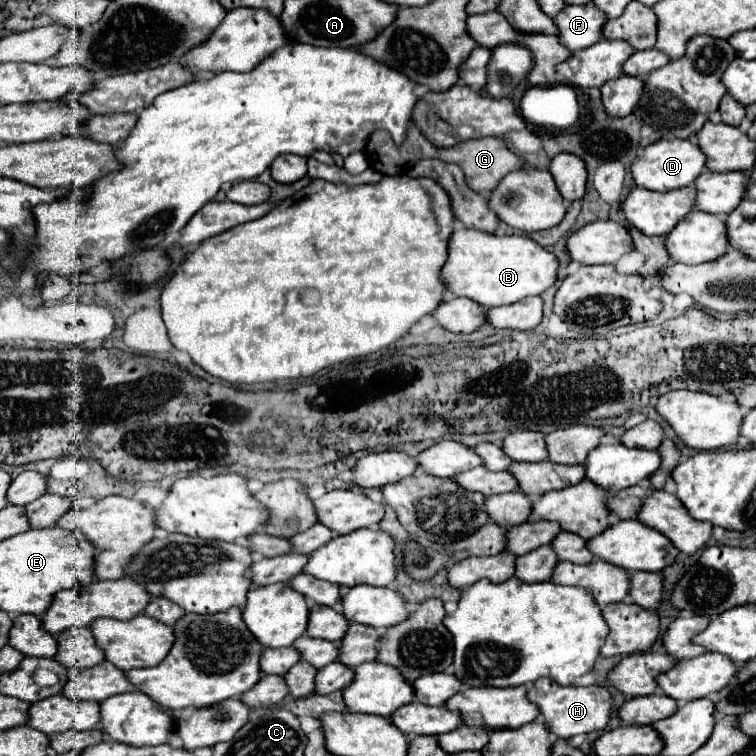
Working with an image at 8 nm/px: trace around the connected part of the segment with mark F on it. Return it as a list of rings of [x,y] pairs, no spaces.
[[[594,3],[566,5],[554,17],[554,23],[558,27],[560,43],[570,51],[578,51],[600,41],[600,29],[606,23],[606,17],[594,7]]]

